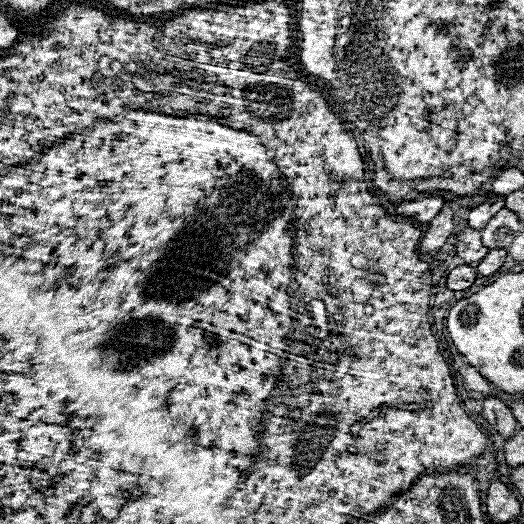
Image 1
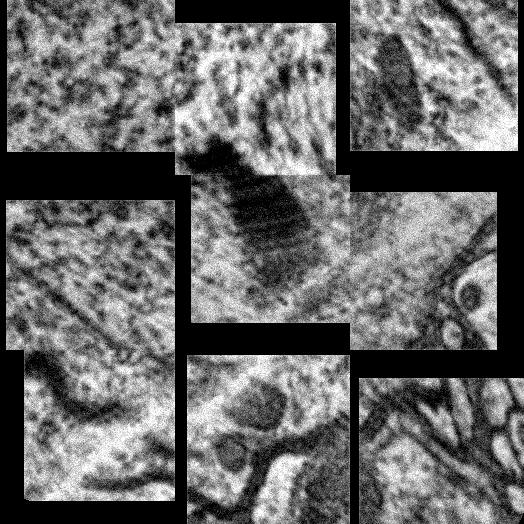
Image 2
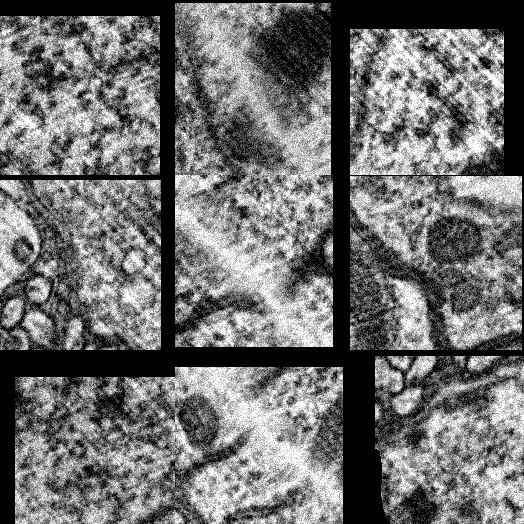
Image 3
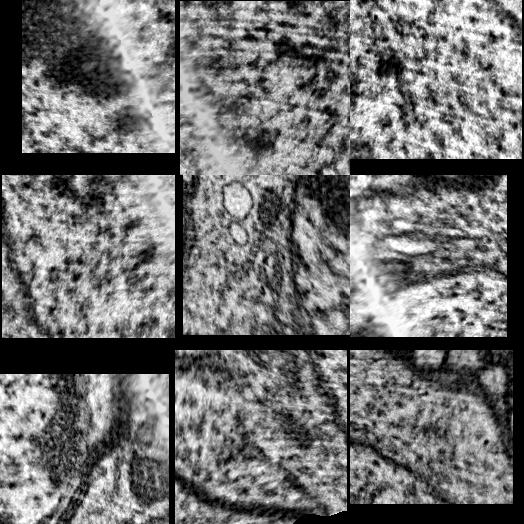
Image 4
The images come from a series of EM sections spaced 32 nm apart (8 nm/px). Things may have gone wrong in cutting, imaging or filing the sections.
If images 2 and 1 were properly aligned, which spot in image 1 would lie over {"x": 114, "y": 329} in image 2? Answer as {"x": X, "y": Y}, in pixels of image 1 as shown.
{"x": 97, "y": 136}

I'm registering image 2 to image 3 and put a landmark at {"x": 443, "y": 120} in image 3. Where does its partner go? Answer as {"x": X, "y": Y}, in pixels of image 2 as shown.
{"x": 275, "y": 121}

